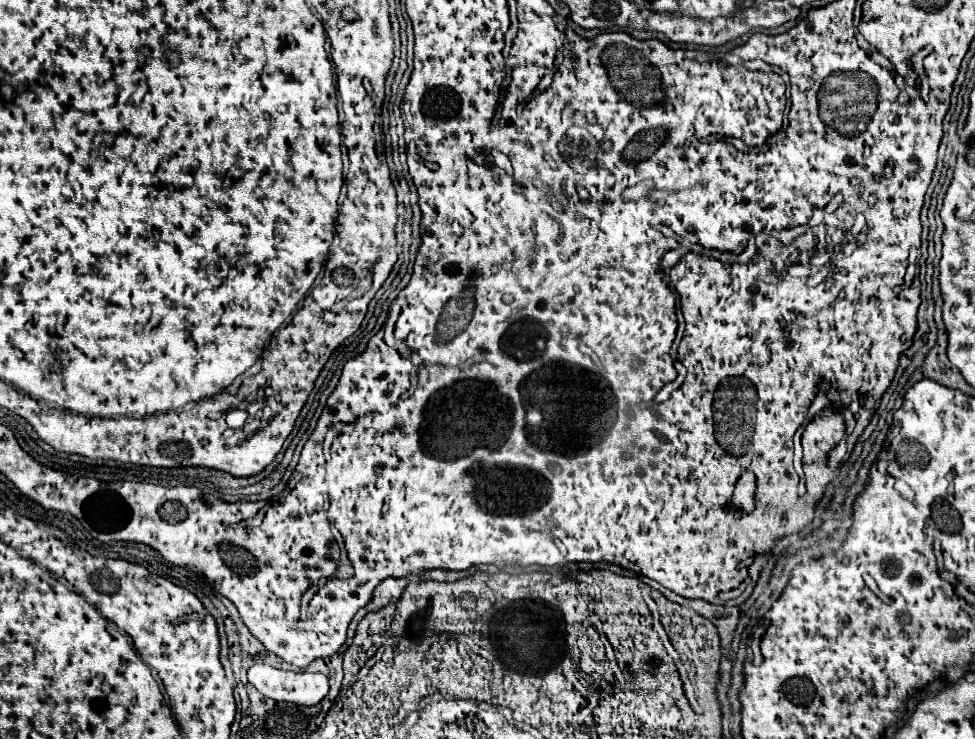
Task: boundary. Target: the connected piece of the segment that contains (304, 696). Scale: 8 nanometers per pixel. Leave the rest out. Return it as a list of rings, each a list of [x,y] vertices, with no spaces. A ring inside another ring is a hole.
[[[258,663],[248,669],[248,683],[264,697],[296,705],[318,705],[328,695],[328,679],[322,673],[294,673]]]

